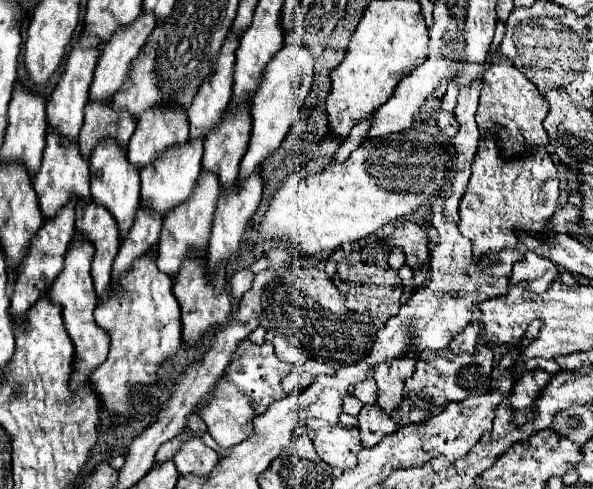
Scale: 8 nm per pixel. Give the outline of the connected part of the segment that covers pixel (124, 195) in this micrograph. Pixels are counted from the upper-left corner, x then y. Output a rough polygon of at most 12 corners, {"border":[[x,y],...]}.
{"border":[[111,138],[91,152],[91,196],[121,238],[139,208],[139,168]]}

